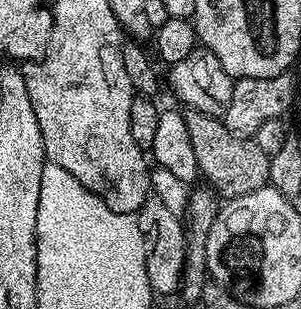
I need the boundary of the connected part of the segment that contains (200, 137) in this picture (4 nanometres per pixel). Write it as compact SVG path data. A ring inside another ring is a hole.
M188 111L185 115L185 126L189 126L189 139L192 140L193 150L197 153L197 166L202 179L220 197L253 194L253 190L268 187L273 176L271 158L265 154L265 150L261 150L261 146L257 146L255 139L231 132L223 125L220 117L200 112Z

